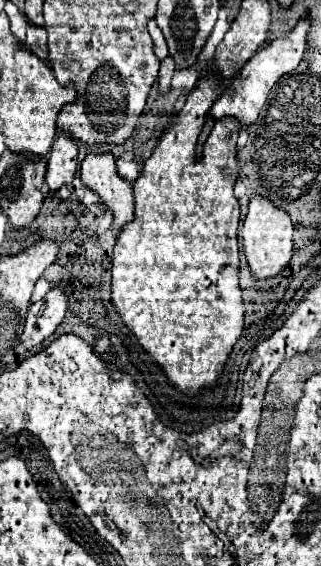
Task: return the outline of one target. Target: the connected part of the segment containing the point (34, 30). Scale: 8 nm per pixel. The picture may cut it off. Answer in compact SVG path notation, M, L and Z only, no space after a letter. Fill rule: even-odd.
M27 22L27 40L25 42L33 54L47 60L47 32L41 26Z

